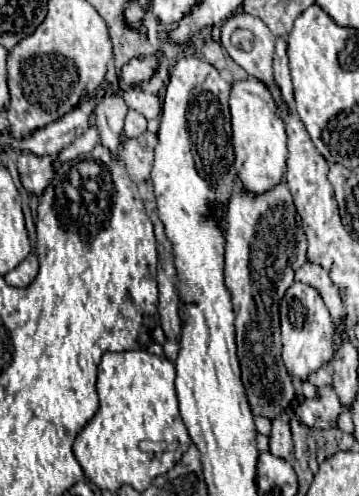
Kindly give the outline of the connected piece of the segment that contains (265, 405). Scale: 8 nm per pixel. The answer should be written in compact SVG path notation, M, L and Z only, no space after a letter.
M280 181L276 187L254 195L250 191L240 189L232 195L228 203L228 219L226 219L226 285L232 293L234 313L236 313L236 345L238 359L242 367L242 381L246 387L248 403L254 415L264 415L268 419L280 417L286 413L290 401L294 399L292 377L288 375L282 363L282 339L280 339L280 301L288 287L294 283L294 273L308 261L306 259L306 233L302 227L302 219L296 219L296 207L292 193L286 181Z

